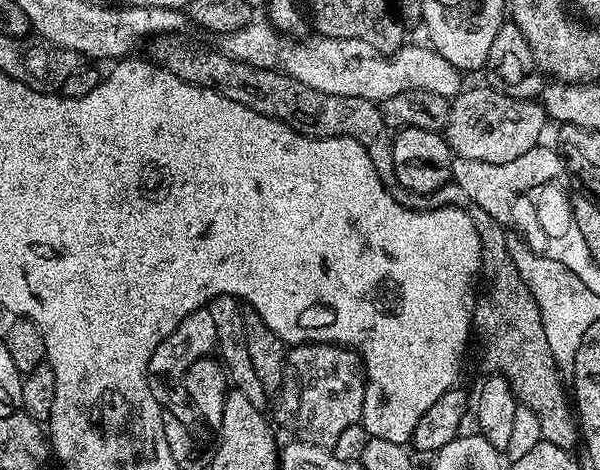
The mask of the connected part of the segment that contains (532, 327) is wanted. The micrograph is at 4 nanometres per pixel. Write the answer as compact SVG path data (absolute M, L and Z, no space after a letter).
M183 34L154 37L150 41L150 55L154 63L166 72L177 74L177 78L185 82L202 88L214 88L229 98L229 102L241 102L241 106L265 118L285 122L302 136L352 136L361 142L361 146L365 146L365 154L369 154L369 162L373 162L377 178L381 178L387 193L401 206L415 208L419 212L454 206L463 208L469 218L473 218L473 226L477 226L483 247L481 291L475 302L473 336L476 341L479 339L479 352L483 355L486 371L504 376L520 405L537 414L537 423L541 425L541 434L546 443L558 448L574 449L574 444L580 443L581 433L573 415L573 404L564 381L563 384L559 381L561 370L555 364L553 350L549 350L549 341L545 339L541 310L509 254L507 231L499 225L497 218L493 218L493 214L485 214L485 210L481 210L481 206L477 206L477 202L473 202L469 194L465 194L465 190L453 182L424 196L405 190L405 186L401 186L395 177L391 149L393 136L376 101L321 94L321 90L313 90L305 86L305 82L297 82L297 78L286 76L284 72L254 68L222 50L214 52L211 48L194 48L187 44L185 37Z

